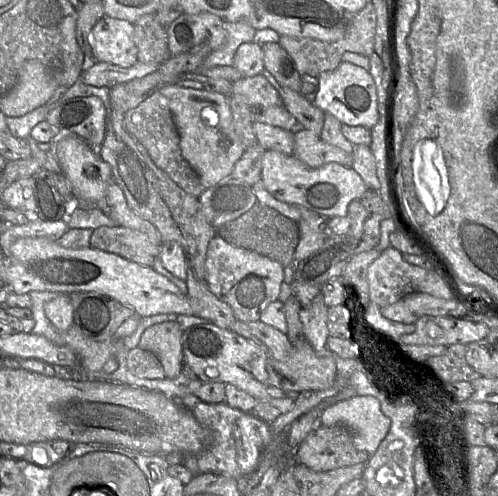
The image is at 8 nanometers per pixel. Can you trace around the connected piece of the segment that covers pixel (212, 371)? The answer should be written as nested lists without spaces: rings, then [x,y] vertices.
[[[210,322],[193,325],[183,330],[182,352],[183,362],[188,364],[202,381],[235,385],[258,401],[268,402],[281,413],[288,412],[295,404],[295,398],[272,398],[268,394],[267,349],[230,329],[220,328]]]

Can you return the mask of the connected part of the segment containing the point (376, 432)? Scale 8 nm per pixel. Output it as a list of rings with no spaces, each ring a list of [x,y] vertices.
[[[354,396],[323,407],[321,425],[326,427],[343,426],[350,430],[354,447],[372,455],[385,439],[390,429],[390,419],[384,415],[379,401],[373,396]]]

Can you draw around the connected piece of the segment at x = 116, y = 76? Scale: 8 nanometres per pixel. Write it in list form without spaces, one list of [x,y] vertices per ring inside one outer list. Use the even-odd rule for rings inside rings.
[[[137,61],[133,66],[123,68],[104,62],[96,62],[91,69],[83,71],[81,79],[87,85],[111,89],[116,85],[126,84],[158,71],[160,66],[161,64],[147,64]]]

